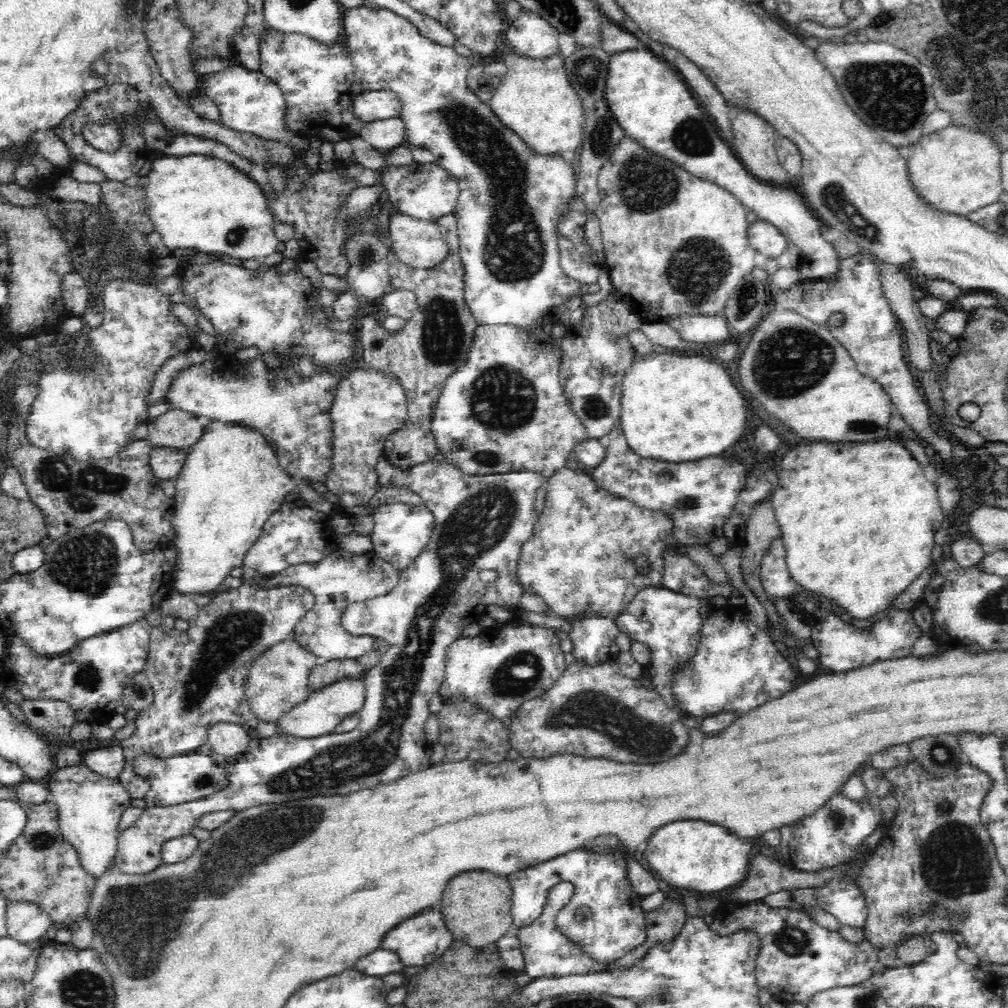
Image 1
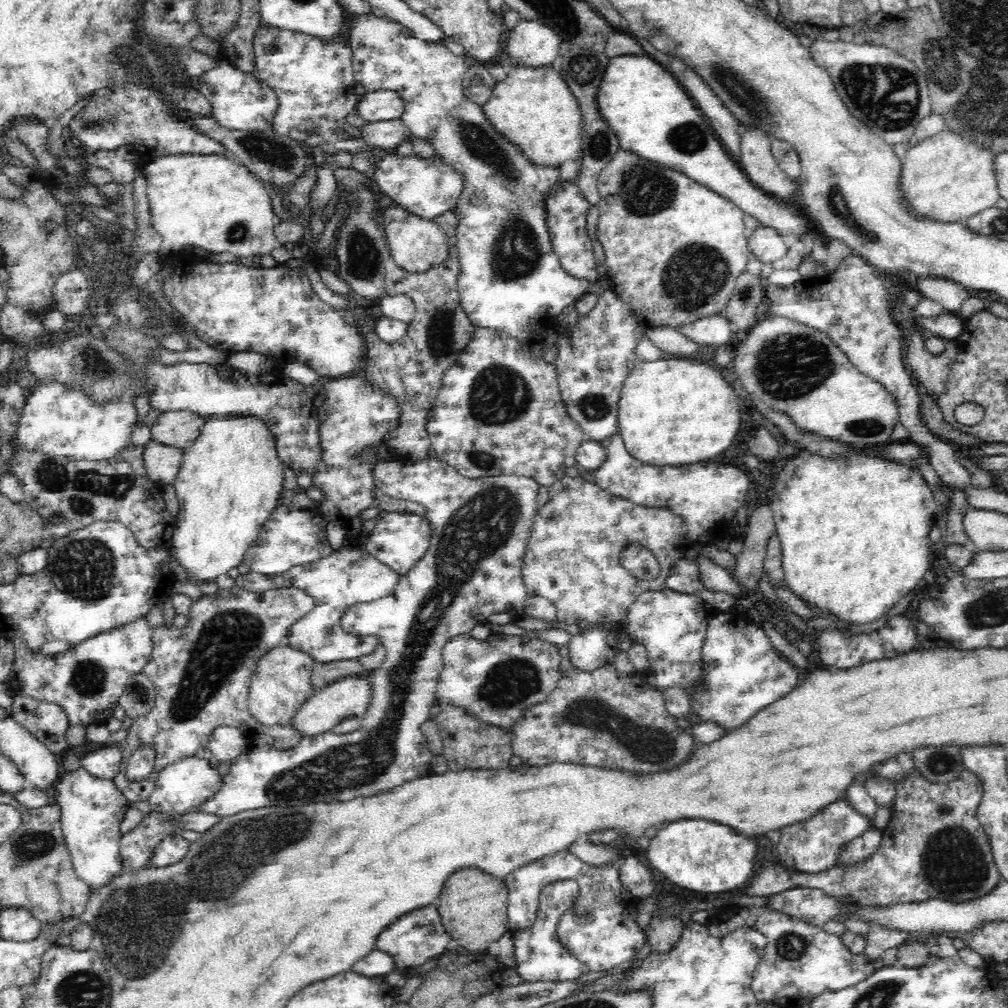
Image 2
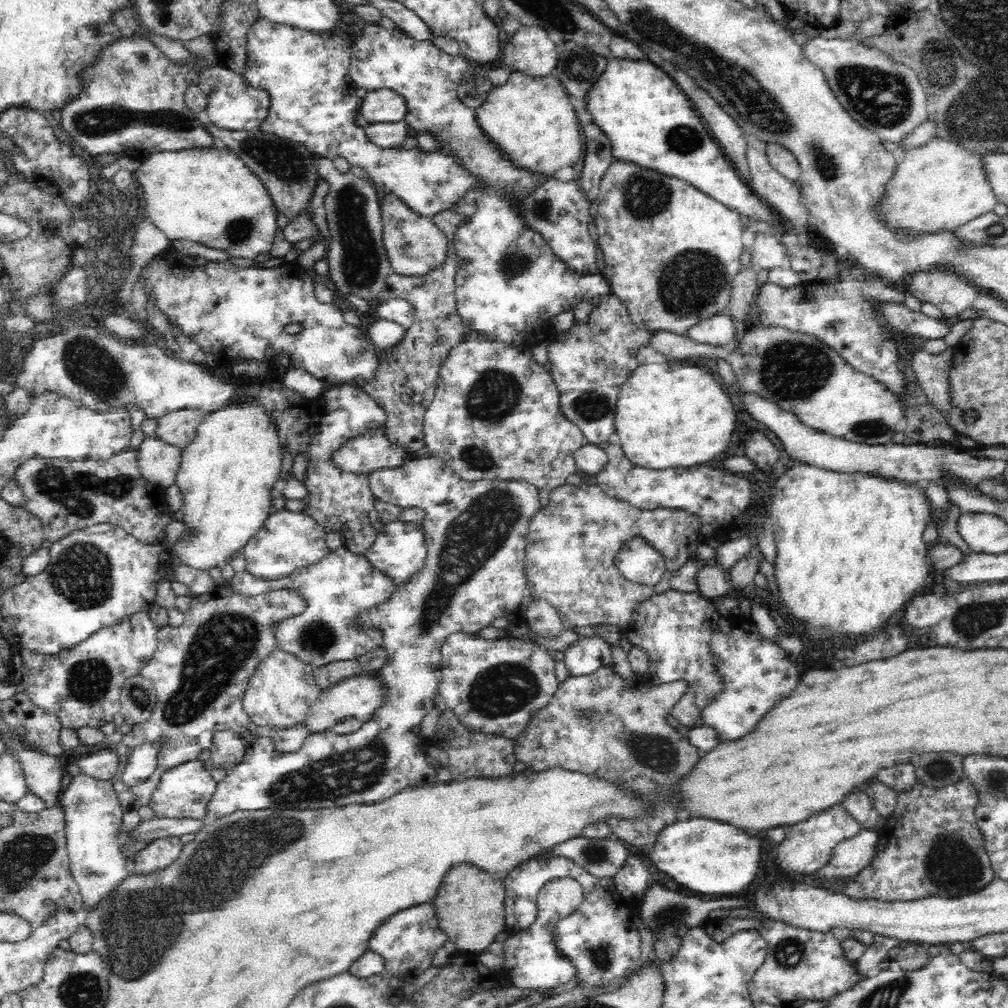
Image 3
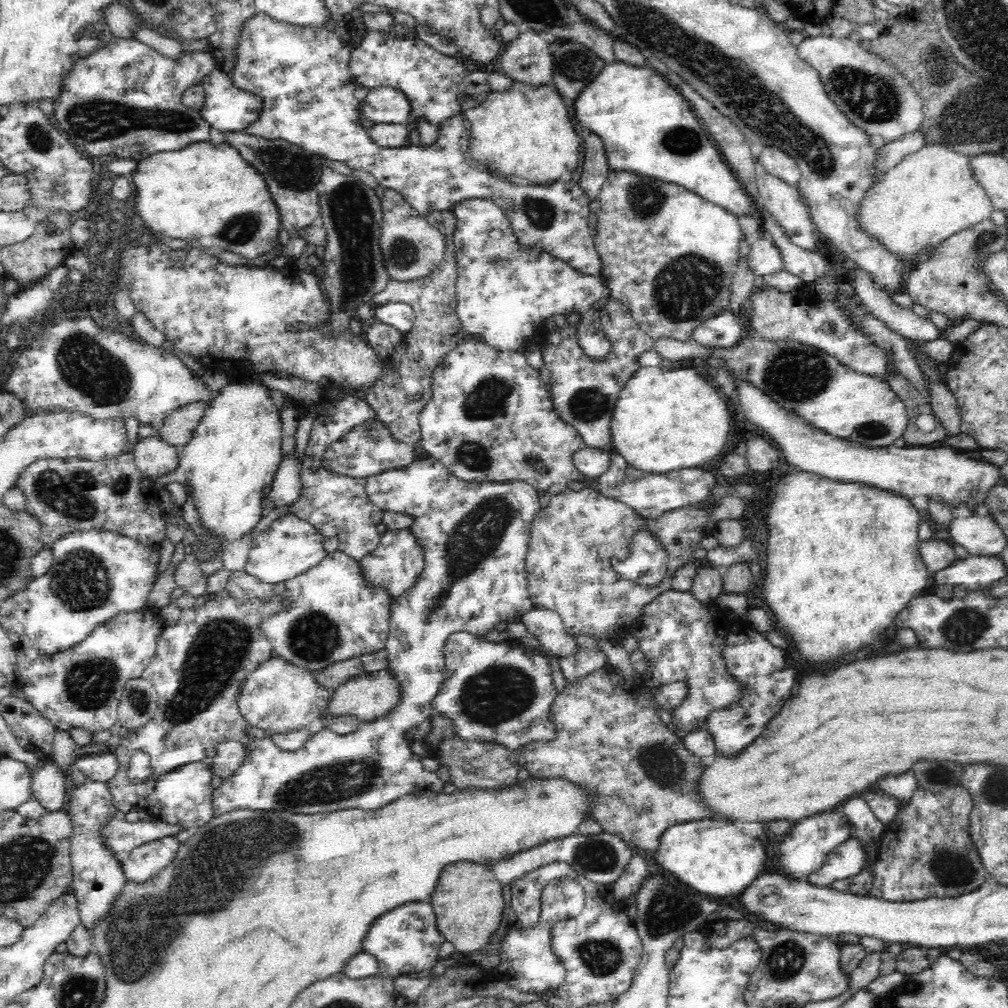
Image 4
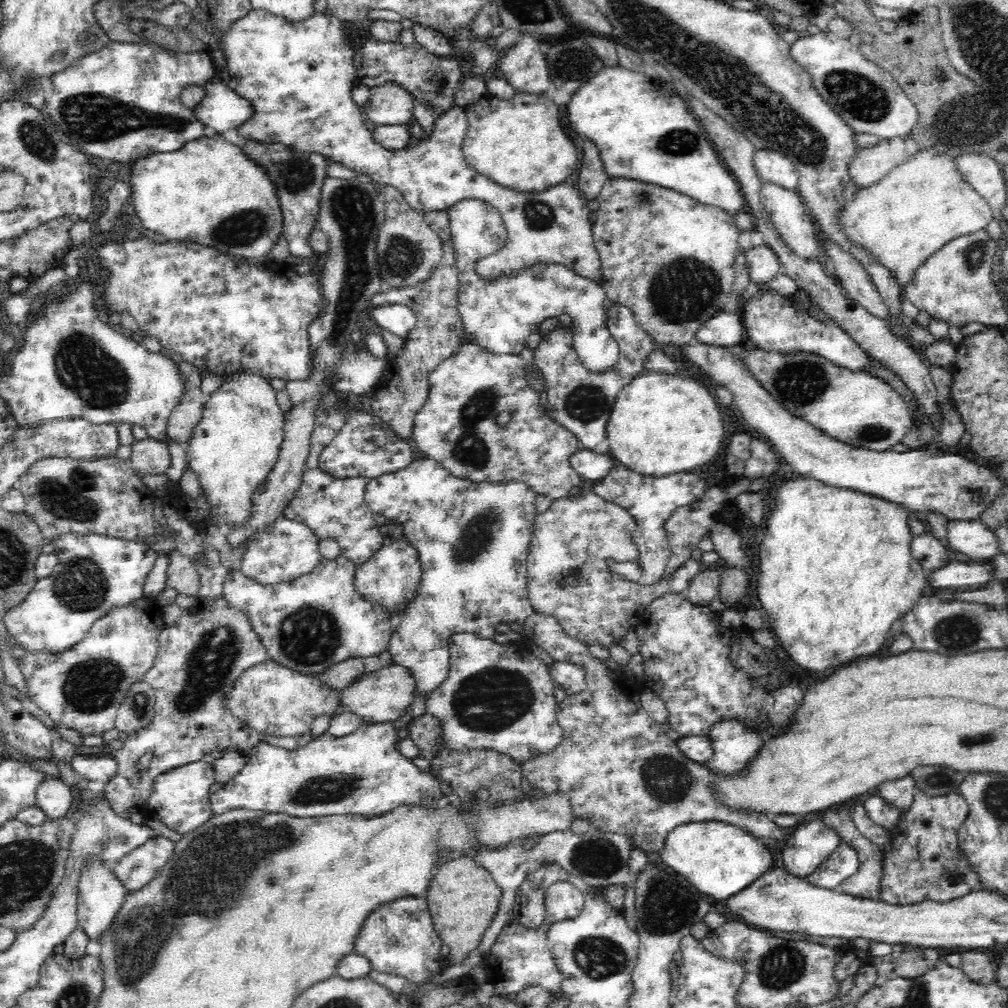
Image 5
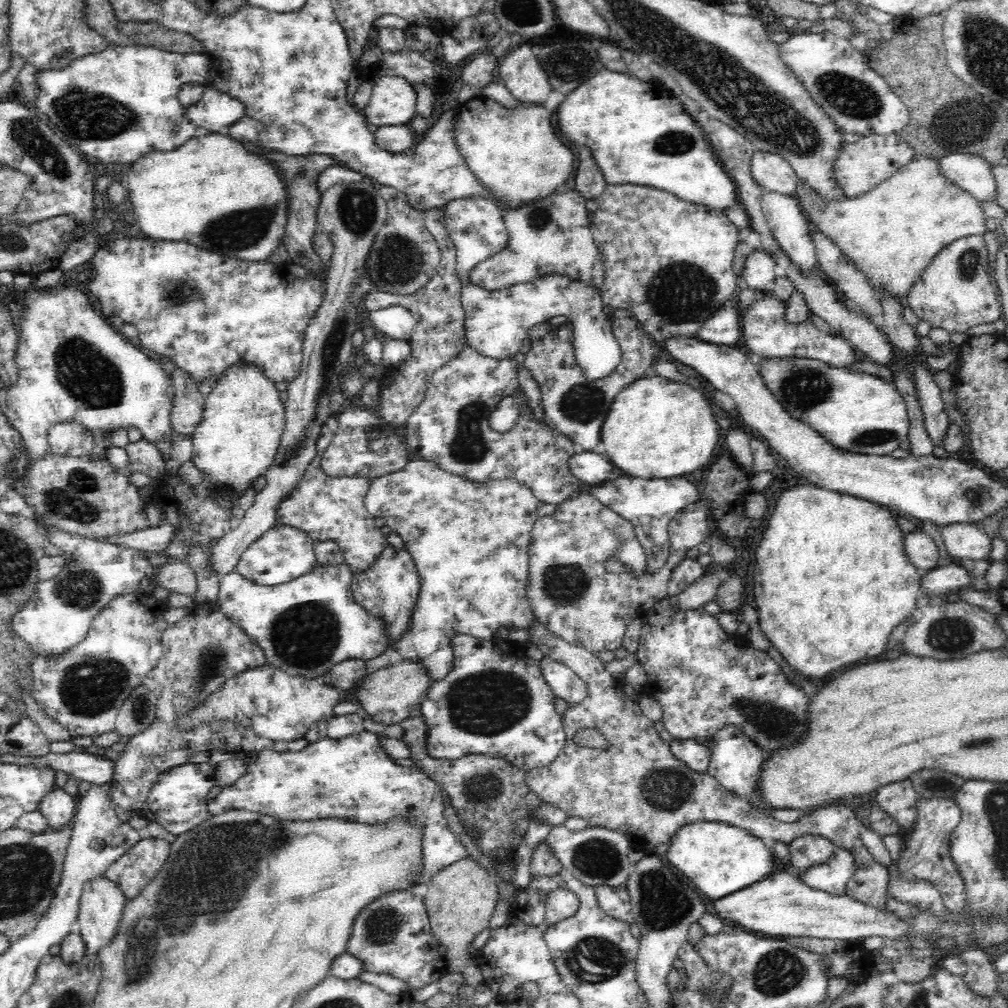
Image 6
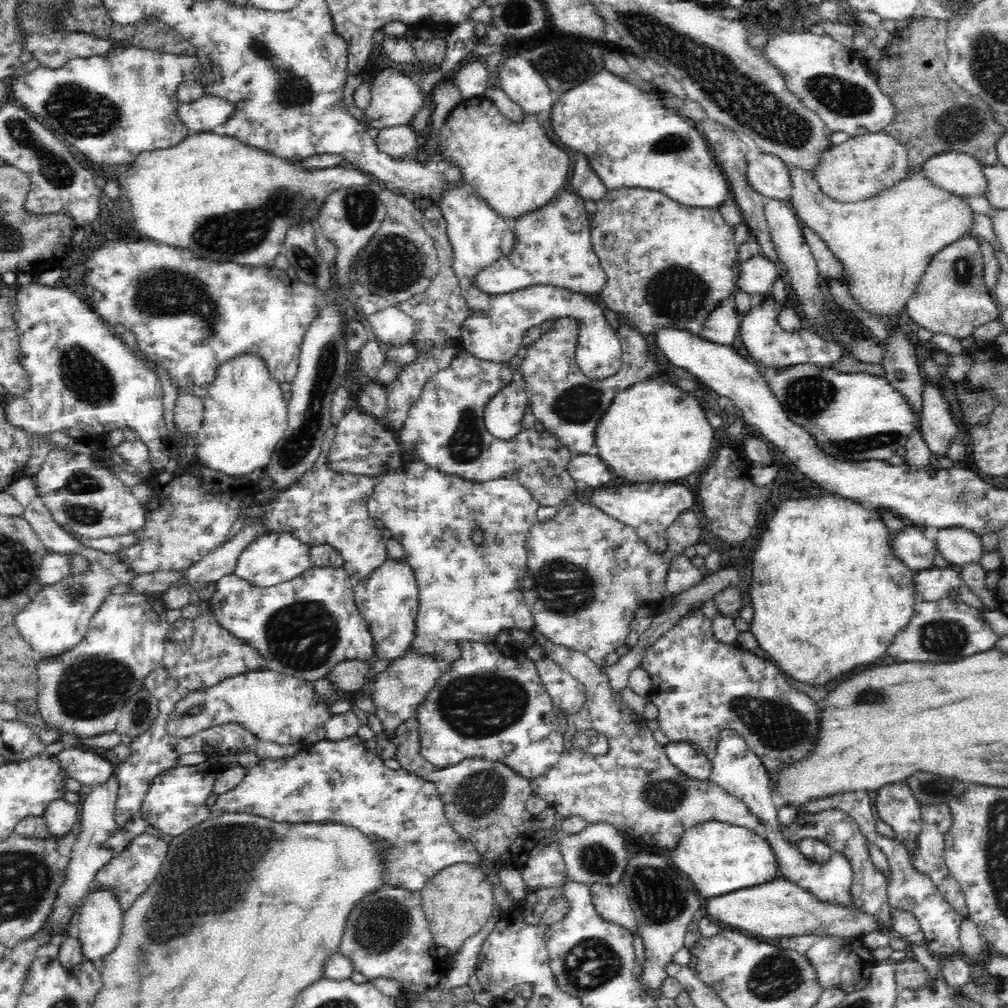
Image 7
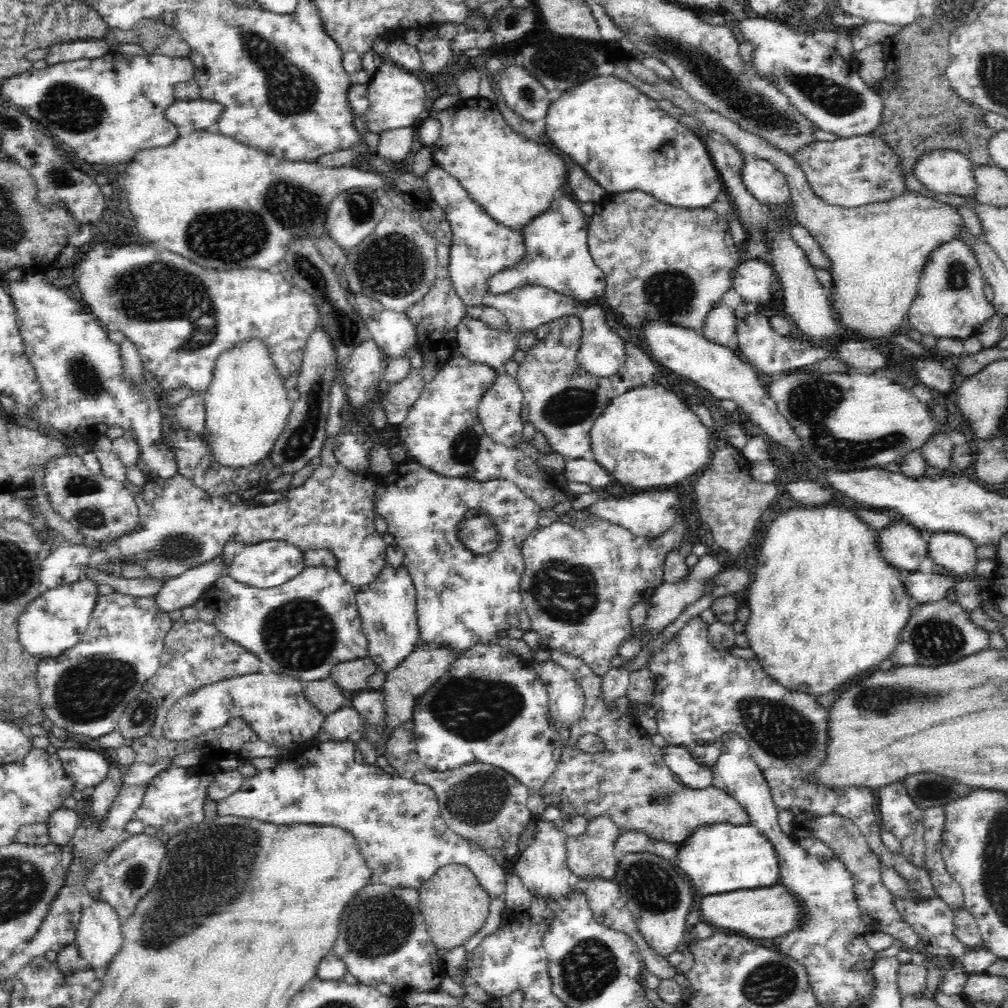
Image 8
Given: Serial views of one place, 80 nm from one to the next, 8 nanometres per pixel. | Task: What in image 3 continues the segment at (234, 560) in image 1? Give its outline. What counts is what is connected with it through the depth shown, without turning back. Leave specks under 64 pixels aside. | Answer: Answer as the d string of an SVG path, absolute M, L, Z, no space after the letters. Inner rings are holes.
M239 402L218 412L205 416L198 425L197 436L183 450L181 466L175 483L182 494L184 505L184 530L174 544L171 555L182 565L212 572L214 568L224 569L232 558L249 543L250 538L262 528L272 509L272 488L281 480L282 458L280 440L270 417L255 402Z

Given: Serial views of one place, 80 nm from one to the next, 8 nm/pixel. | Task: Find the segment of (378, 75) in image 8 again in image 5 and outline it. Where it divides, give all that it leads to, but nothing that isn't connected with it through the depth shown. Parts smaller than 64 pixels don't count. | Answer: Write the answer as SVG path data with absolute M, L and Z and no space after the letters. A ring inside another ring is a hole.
M393 83L370 88L368 100L362 107L364 118L376 125L410 125L414 120L413 98Z

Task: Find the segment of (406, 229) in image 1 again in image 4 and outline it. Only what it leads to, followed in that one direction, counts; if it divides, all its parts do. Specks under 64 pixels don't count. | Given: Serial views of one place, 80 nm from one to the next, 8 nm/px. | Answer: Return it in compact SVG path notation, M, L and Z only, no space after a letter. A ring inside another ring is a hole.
M384 189L381 199L383 222L379 240L389 279L416 280L428 276L442 262L448 238L440 229L429 224L398 192Z

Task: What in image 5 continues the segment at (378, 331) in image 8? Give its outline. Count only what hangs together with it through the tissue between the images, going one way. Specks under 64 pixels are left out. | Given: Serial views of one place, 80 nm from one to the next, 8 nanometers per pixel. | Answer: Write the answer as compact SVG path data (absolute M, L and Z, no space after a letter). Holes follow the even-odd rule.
M401 304L382 305L370 308L372 316L371 325L389 330L392 334L405 336L417 323L414 311Z

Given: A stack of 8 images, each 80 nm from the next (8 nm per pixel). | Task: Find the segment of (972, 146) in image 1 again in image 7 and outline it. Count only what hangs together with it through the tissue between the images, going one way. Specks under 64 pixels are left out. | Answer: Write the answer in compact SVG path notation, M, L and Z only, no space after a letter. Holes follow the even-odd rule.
M791 164L789 167L793 184L789 201L793 204L799 220L804 226L818 233L832 249L834 256L842 261L844 277L848 281L848 290L852 299L866 312L870 312L872 316L886 323L886 320L892 320L894 316L899 316L906 311L908 297L916 290L935 254L956 240L971 236L976 226L976 218L974 218L976 212L966 202L966 198L934 183L926 176L922 165L915 165L908 170L907 176L896 184L858 202L842 202L828 197L811 175Z

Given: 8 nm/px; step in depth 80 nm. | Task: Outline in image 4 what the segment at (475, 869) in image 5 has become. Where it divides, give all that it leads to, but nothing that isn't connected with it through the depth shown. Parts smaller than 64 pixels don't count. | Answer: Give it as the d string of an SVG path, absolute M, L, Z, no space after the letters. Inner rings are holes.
M468 861L450 864L450 868L442 872L442 880L435 890L428 902L446 941L454 945L455 951L465 955L485 948L498 931L507 901L507 889L496 878L494 870Z

